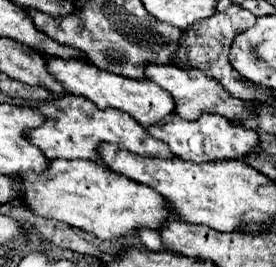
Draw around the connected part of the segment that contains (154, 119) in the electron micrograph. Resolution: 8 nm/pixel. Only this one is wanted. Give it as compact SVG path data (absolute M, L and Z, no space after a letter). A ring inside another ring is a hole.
M46 56L46 62L48 62L48 68L50 68L50 74L54 74L54 78L58 78L58 82L62 82L62 86L64 86L64 90L68 90L68 94L84 96L84 98L92 100L102 110L104 108L124 110L136 122L140 122L144 128L150 128L150 126L158 124L168 114L172 114L174 108L176 108L174 98L166 90L162 90L160 86L156 86L150 80L136 82L132 78L124 78L124 76L118 76L118 74L112 74L112 72L98 70L92 64L88 64L84 60L74 60L74 58L64 60L64 58Z

